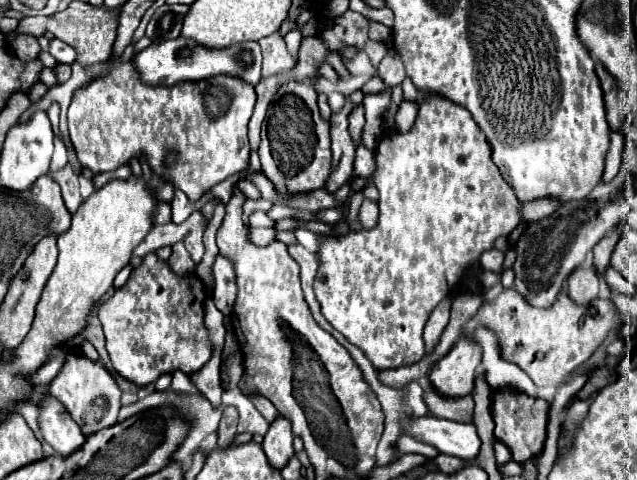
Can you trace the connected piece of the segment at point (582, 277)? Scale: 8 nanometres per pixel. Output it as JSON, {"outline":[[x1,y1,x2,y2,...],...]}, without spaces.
{"outline":[[575,268,569,276,569,296,579,302,591,302,599,294,599,274,595,268]]}

